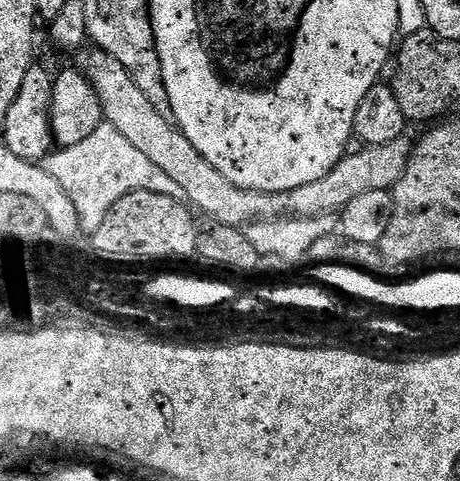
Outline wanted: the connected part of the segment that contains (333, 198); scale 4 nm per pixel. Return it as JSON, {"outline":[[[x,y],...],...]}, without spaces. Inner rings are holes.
{"outline":[[[93,47],[91,51],[89,56],[81,58],[78,68],[87,75],[96,92],[99,93],[104,105],[105,121],[111,124],[114,130],[118,130],[118,134],[122,134],[122,138],[129,140],[136,149],[142,150],[142,154],[146,154],[146,158],[150,158],[150,162],[154,162],[154,166],[158,166],[158,170],[162,170],[164,174],[174,178],[174,182],[178,182],[178,186],[182,186],[182,190],[186,190],[191,207],[197,213],[205,212],[209,216],[207,219],[217,224],[243,229],[257,221],[275,220],[279,217],[316,217],[339,213],[350,202],[354,202],[354,198],[358,198],[362,194],[370,194],[370,190],[386,192],[395,188],[406,170],[408,160],[412,157],[413,141],[411,139],[408,141],[409,137],[402,135],[389,144],[361,147],[359,149],[361,152],[357,156],[345,155],[344,159],[336,163],[334,170],[330,170],[330,174],[326,174],[326,178],[322,178],[318,182],[310,182],[310,186],[298,186],[298,190],[289,192],[247,192],[234,186],[234,182],[230,182],[230,178],[218,174],[218,170],[214,170],[214,166],[210,166],[210,162],[206,162],[206,158],[202,158],[202,154],[198,154],[198,150],[194,150],[194,146],[190,146],[190,138],[182,135],[169,117],[158,114],[154,102],[150,102],[150,98],[146,94],[142,94],[138,82],[134,82],[134,78],[130,78],[126,66],[122,66],[122,62],[118,62],[118,58],[106,55],[102,49],[97,47]]]}

